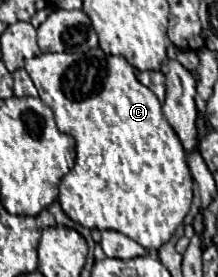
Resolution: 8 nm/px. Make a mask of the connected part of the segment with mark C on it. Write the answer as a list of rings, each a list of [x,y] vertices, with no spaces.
[[[96,47],[96,53],[90,53],[90,55],[78,55],[78,53],[42,53],[38,57],[32,57],[30,61],[26,61],[26,71],[28,75],[32,77],[38,93],[40,93],[40,99],[54,111],[54,117],[56,117],[56,125],[62,133],[68,133],[76,139],[76,163],[74,167],[60,179],[60,195],[58,195],[58,201],[64,209],[64,213],[88,227],[88,229],[114,229],[114,231],[120,231],[124,233],[126,237],[138,241],[142,247],[146,249],[160,249],[174,233],[174,229],[184,221],[186,213],[190,211],[190,203],[192,203],[192,175],[190,175],[190,169],[188,169],[188,163],[186,163],[186,151],[178,139],[178,135],[174,133],[174,129],[170,127],[170,123],[166,121],[162,109],[160,109],[160,101],[158,97],[148,89],[144,87],[136,75],[134,75],[134,67],[124,59],[124,57],[118,57],[118,55],[106,55],[100,47]]]

